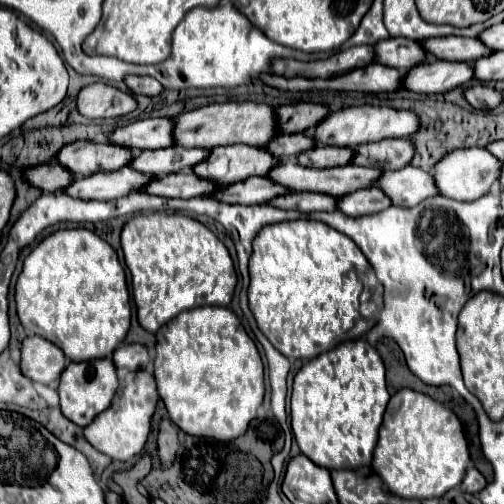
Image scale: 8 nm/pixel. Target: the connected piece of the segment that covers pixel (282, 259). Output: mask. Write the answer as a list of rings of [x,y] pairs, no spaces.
[[[297,219],[281,221],[263,227],[253,239],[253,253],[249,257],[249,309],[271,345],[289,359],[313,359],[343,341],[363,337],[369,327],[377,323],[377,315],[383,305],[383,291],[379,287],[379,301],[373,299],[377,293],[377,277],[373,267],[359,251],[359,247],[347,239],[347,235],[323,225],[321,221]]]

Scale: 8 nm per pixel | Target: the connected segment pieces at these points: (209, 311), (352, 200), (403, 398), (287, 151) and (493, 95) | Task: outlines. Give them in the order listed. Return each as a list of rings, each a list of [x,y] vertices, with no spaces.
[[[203,305],[179,313],[157,331],[153,375],[159,397],[163,399],[171,421],[189,435],[211,437],[217,441],[237,439],[247,431],[257,407],[263,403],[263,363],[251,337],[243,331],[239,319],[227,307]]]
[[[365,187],[361,191],[353,191],[353,193],[337,199],[337,209],[349,217],[377,213],[389,205],[391,205],[391,201],[377,187]]]
[[[399,389],[389,399],[371,467],[393,495],[403,499],[441,497],[441,493],[461,483],[467,463],[467,439],[461,421],[451,409],[413,389]]]
[[[281,133],[281,135],[273,137],[273,139],[271,139],[265,147],[261,147],[261,149],[265,149],[267,153],[271,153],[271,155],[277,157],[277,159],[287,159],[287,157],[293,157],[293,155],[297,155],[297,153],[301,153],[301,151],[313,147],[313,145],[315,145],[313,139],[309,139],[309,137],[303,135],[303,133],[291,133],[291,135]]]
[[[473,85],[469,89],[465,89],[465,99],[469,101],[471,107],[475,109],[493,109],[501,103],[503,95],[491,87],[485,85]]]

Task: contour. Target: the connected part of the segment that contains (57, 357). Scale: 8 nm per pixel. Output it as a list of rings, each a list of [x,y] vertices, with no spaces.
[[[25,337],[21,343],[21,373],[31,381],[53,385],[65,369],[65,355],[43,337]]]

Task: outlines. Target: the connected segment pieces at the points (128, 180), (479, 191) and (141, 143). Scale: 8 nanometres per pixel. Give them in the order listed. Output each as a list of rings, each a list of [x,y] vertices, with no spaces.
[[[121,167],[111,173],[73,177],[73,181],[63,189],[63,193],[67,193],[69,197],[85,199],[85,201],[89,199],[109,201],[109,199],[117,199],[121,195],[129,195],[141,189],[153,177],[155,175],[141,175],[139,171],[129,171],[129,167]]]
[[[457,149],[443,155],[433,167],[433,181],[441,195],[457,201],[473,201],[485,195],[497,181],[497,171],[501,171],[501,161],[483,149]]]
[[[143,119],[117,127],[113,133],[109,133],[109,143],[127,147],[131,151],[163,149],[173,145],[173,135],[167,119]]]

